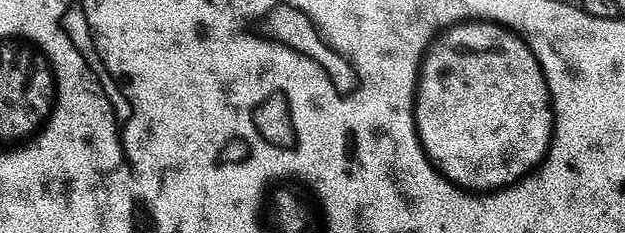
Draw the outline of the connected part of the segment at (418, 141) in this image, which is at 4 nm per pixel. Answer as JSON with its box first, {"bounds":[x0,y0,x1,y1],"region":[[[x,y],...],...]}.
{"bounds":[403,22,553,196],"region":[[[461,22],[457,26],[450,26],[448,30],[440,30],[435,35],[435,39],[425,48],[421,60],[415,62],[415,71],[412,72],[411,79],[409,79],[409,96],[405,109],[407,114],[403,123],[407,126],[413,148],[419,150],[423,161],[440,178],[464,192],[478,196],[513,186],[526,178],[547,157],[547,148],[553,129],[553,115],[549,109],[549,99],[539,63],[535,61],[523,39],[512,34],[511,31],[503,29],[502,26],[481,22]]]}

